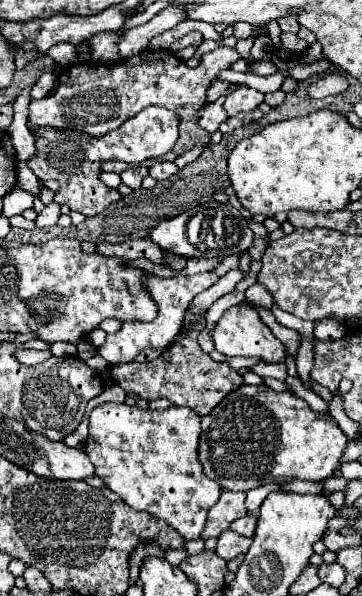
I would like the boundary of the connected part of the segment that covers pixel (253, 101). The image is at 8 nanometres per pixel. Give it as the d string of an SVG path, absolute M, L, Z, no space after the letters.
M239 84L225 96L225 110L229 116L237 116L241 112L253 110L263 102L263 94L245 84Z

